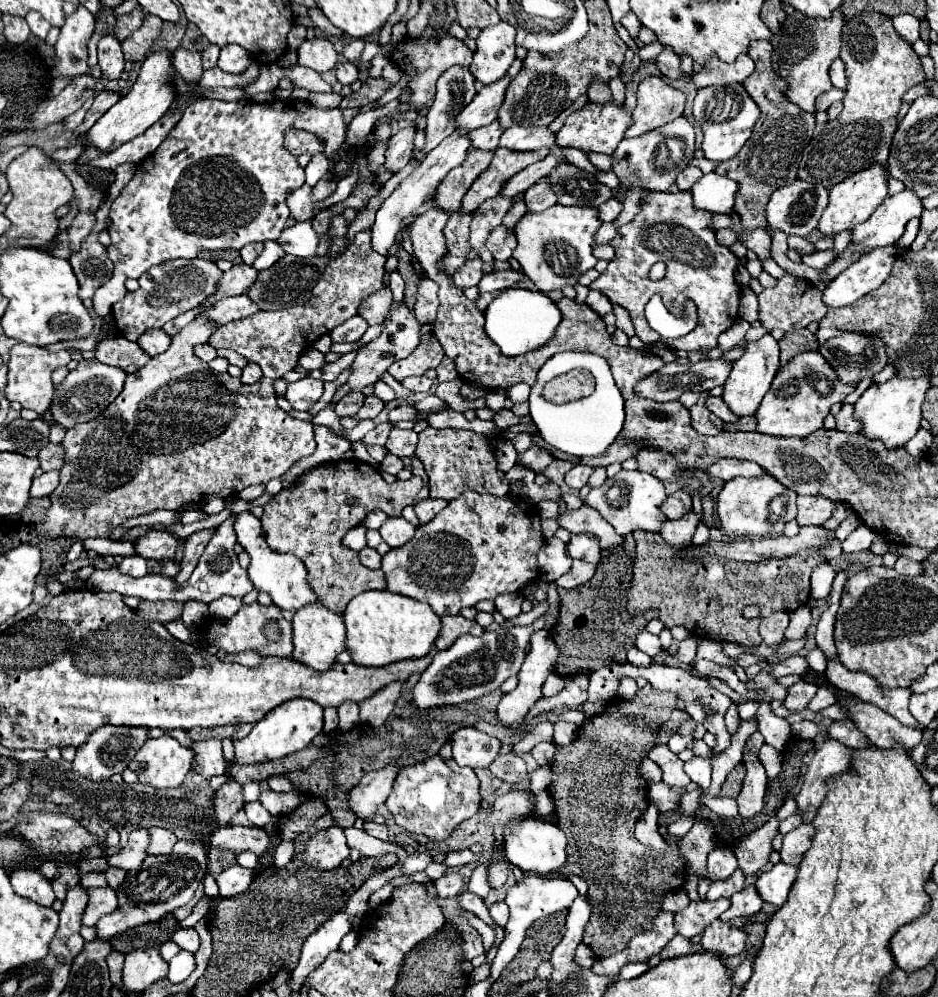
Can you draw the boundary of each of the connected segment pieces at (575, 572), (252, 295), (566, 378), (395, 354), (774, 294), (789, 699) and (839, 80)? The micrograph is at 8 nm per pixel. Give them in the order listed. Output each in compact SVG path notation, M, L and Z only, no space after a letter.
M573 561L571 569L565 575L561 575L555 581L555 585L557 587L565 587L565 589L573 589L573 587L577 587L581 583L587 583L593 577L593 573L595 573L595 565L581 563L581 561Z
M285 255L281 257L273 267L259 271L257 281L247 289L247 297L257 303L259 309L263 311L275 311L275 309L289 309L295 305L303 305L309 301L311 291L315 283L321 279L325 265L329 263L329 257L293 257Z
M575 369L551 379L543 389L543 397L547 401L563 404L587 397L593 393L594 389L595 382L591 373L583 369Z
M405 301L401 303L391 303L389 307L389 313L387 313L387 319L383 321L383 331L377 339L369 341L367 345L363 345L357 353L357 359L353 363L353 373L349 377L349 385L351 385L351 391L361 391L363 387L371 385L371 383L377 383L381 373L387 371L387 367L399 359L405 359L407 355L411 355L411 351L419 345L421 341L421 323L415 319L415 311L409 309L405 305Z
M785 273L783 279L779 279L777 287L763 289L759 295L759 323L771 331L771 329L783 329L783 331L795 331L805 329L811 321L821 321L827 313L825 303L821 301L821 291L813 287L805 279L797 279L789 273Z
M799 681L799 683L791 685L787 689L787 697L783 701L785 709L789 709L791 713L793 711L805 711L805 707L807 707L809 699L815 695L815 691L817 691L817 685L807 683L807 681Z
M835 59L831 63L831 83L837 87L837 89L847 89L847 77L845 77L845 67L843 67L843 61L841 59Z

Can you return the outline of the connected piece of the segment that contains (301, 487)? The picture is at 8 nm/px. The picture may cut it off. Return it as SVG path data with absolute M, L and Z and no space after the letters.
M355 457L321 463L299 477L295 485L279 491L261 515L267 545L275 553L295 555L307 569L307 583L317 595L317 601L327 609L343 615L347 603L369 589L385 589L385 575L367 569L359 563L355 551L343 545L343 537L351 527L363 523L373 509L385 511L389 517L399 517L403 507L413 505L423 483L417 475L407 481L385 483L375 467Z

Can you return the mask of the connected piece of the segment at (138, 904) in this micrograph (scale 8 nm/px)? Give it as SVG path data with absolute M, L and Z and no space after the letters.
M177 841L171 855L149 855L143 859L143 867L125 875L125 881L115 889L119 905L113 913L99 919L95 925L97 937L107 941L127 929L159 921L177 907L183 907L197 891L207 873L207 855L201 843Z

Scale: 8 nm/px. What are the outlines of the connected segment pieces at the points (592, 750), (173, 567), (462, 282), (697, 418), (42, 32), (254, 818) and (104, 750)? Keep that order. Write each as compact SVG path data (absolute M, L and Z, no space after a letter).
M645 685L631 699L613 699L607 703L601 715L589 717L579 729L579 737L567 745L557 747L553 759L553 779L547 791L555 801L557 825L567 835L567 863L559 869L561 875L579 875L589 885L587 899L591 899L591 919L585 927L583 943L589 945L597 959L611 957L623 951L635 933L649 931L653 919L661 909L663 897L677 891L685 883L685 861L681 855L657 855L651 849L635 841L635 823L647 807L647 781L639 775L641 759L655 747L657 729L665 723L677 705L677 697L671 693L659 693L651 685Z
M163 559L163 561L159 561L159 563L161 563L159 575L174 578L177 573L179 573L179 563L175 563L175 559Z
M477 257L477 259L469 259L463 267L459 267L459 271L455 271L453 275L453 281L457 287L467 289L477 285L481 277L483 277L483 261Z
M703 391L701 399L697 401L697 405L693 405L689 409L689 413L691 413L691 427L695 427L695 431L699 431L701 435L715 435L715 433L723 431L723 421L707 411L707 407L705 407L705 399L707 397L709 397L709 393Z
M29 11L29 13L25 15L25 21L29 23L29 29L31 29L31 33L33 33L35 37L39 37L39 39L45 39L45 37L47 37L47 33L49 33L49 29L51 29L51 23L47 23L39 13Z
M253 801L253 803L245 803L245 813L251 821L251 825L257 825L257 827L265 827L269 821L271 821L271 813L259 803L259 801Z
M103 725L99 727L87 743L83 743L77 749L77 755L73 759L73 769L91 779L91 781L105 781L115 773L121 773L123 769L127 769L127 765L131 763L131 759L135 757L135 753L139 751L139 747L143 747L143 743L149 739L149 729L147 727L113 727L113 725Z

